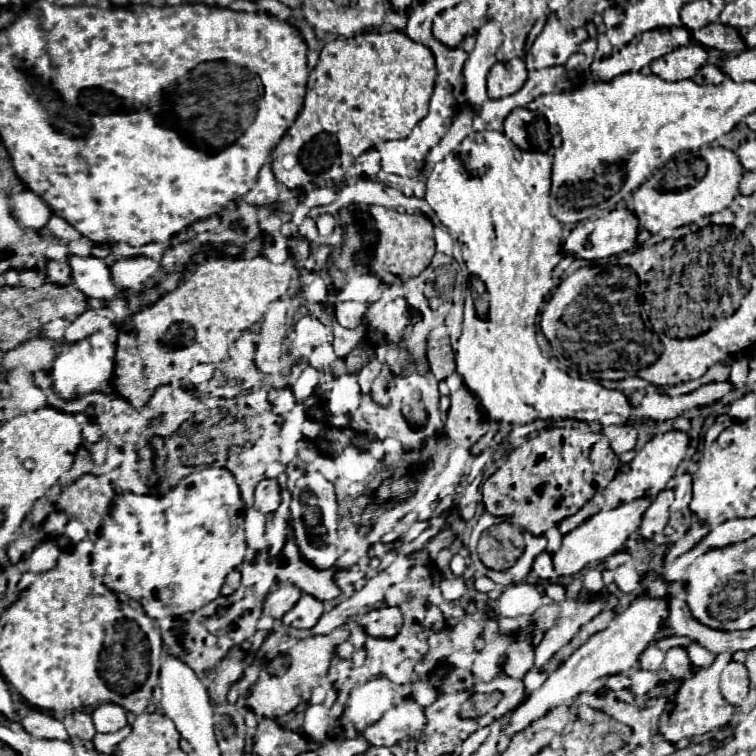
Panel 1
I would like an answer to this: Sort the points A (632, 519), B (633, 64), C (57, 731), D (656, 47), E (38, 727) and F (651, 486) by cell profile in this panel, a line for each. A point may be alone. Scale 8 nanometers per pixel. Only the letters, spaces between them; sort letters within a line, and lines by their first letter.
A
B D
C E
F

